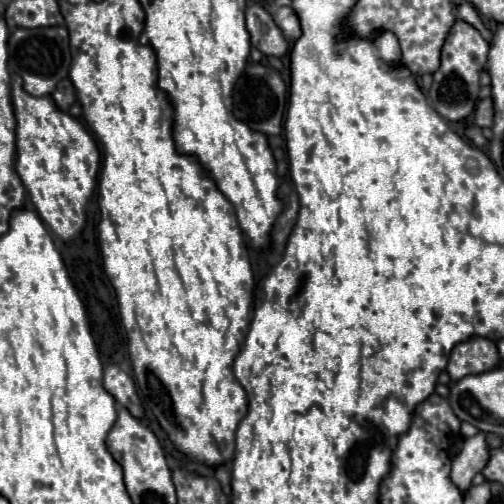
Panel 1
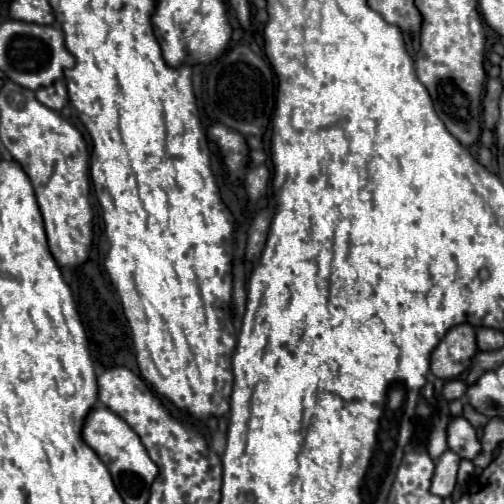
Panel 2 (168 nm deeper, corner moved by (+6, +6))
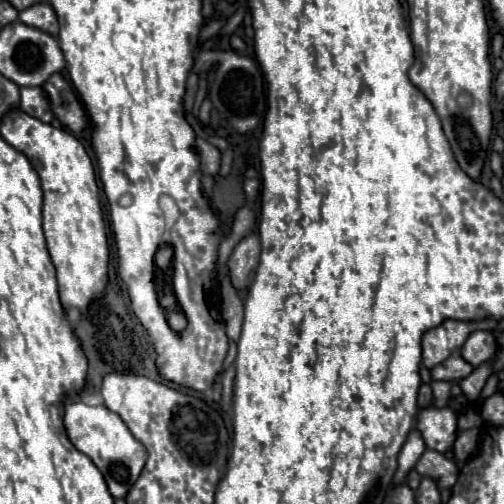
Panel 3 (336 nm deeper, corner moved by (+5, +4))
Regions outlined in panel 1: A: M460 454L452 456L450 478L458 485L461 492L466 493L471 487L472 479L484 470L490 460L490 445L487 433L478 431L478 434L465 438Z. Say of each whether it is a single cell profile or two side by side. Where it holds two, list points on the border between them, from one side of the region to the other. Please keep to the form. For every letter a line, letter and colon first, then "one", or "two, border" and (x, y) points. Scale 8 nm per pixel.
A: one

